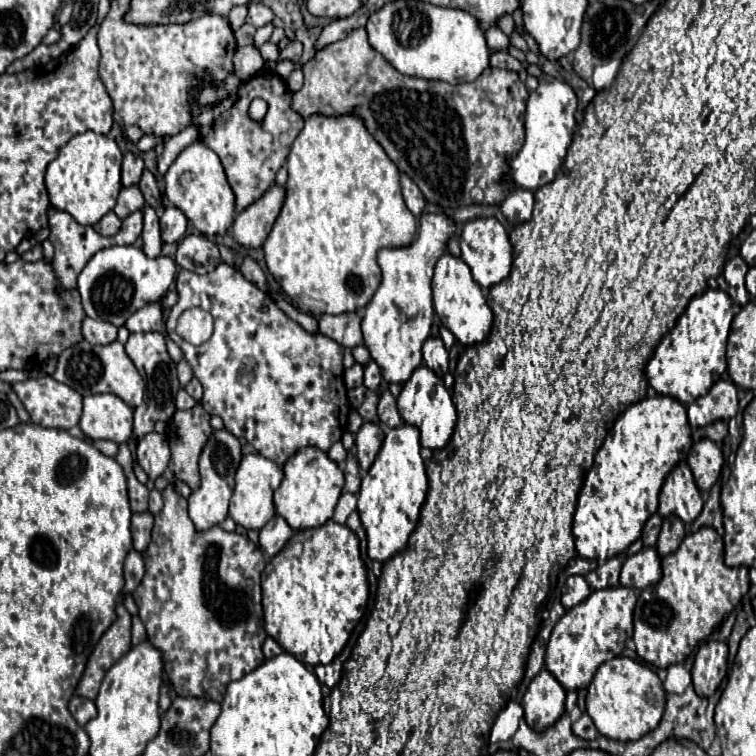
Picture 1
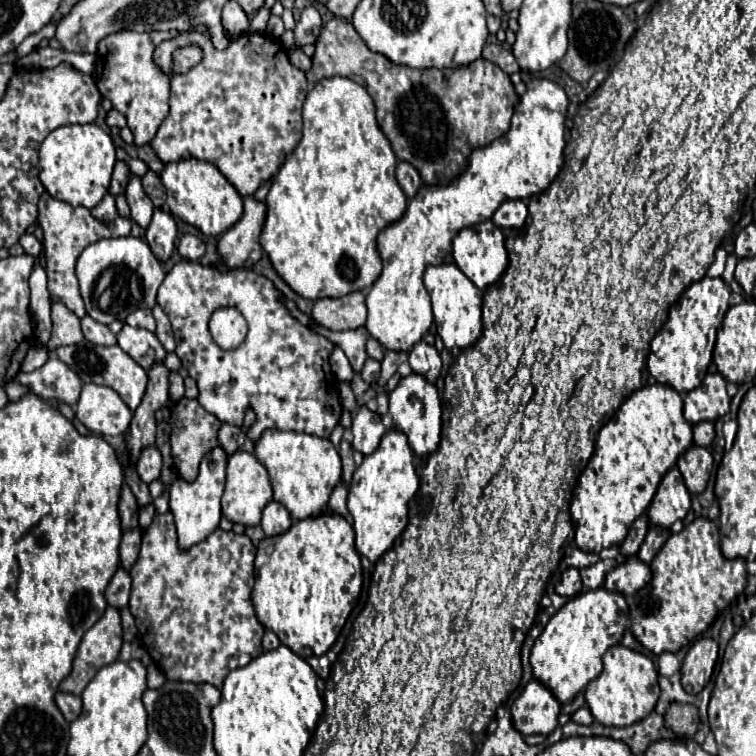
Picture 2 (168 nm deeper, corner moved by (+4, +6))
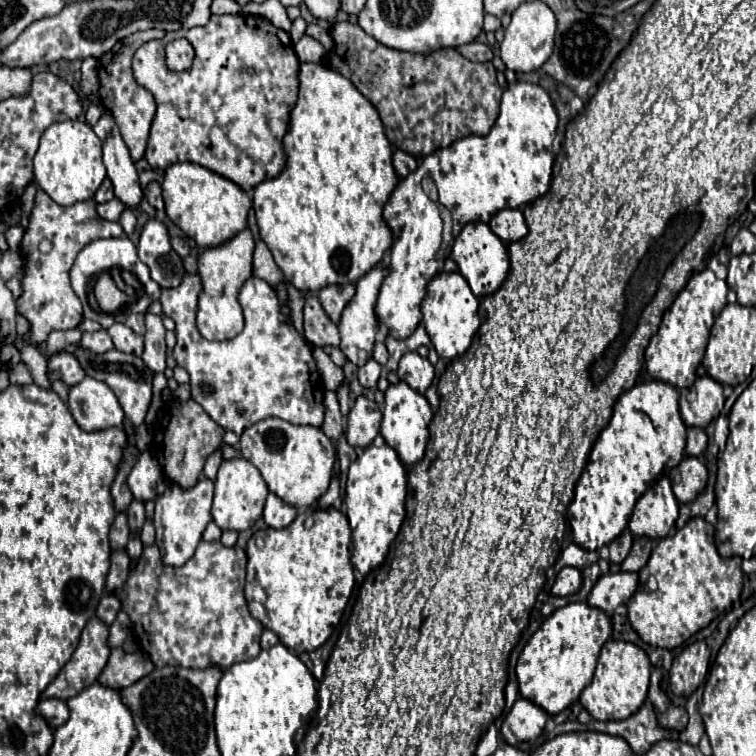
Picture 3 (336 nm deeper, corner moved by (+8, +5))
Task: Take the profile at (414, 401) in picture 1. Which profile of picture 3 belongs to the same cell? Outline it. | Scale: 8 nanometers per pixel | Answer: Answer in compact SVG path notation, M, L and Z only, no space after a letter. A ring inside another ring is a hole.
M406 382L400 384L390 384L386 394L384 394L386 402L384 402L384 420L382 420L382 428L380 434L384 436L388 446L396 446L396 452L400 454L400 460L406 464L414 464L424 456L424 448L430 440L430 420L432 420L432 408L428 404L428 400L412 390Z

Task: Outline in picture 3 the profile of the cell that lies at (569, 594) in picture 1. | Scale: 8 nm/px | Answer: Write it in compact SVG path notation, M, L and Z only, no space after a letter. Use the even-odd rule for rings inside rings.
M568 566L568 568L562 568L554 586L552 586L552 594L554 596L570 596L574 592L578 592L582 586L582 572Z

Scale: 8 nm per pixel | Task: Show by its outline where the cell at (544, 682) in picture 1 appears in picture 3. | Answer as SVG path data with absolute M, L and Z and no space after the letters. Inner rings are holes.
M518 698L502 722L500 734L508 744L518 744L526 740L534 740L542 734L546 726L548 714L526 698Z

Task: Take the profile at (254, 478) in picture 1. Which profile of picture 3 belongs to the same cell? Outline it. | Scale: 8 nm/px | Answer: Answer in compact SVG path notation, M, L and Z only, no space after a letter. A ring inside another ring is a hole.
M236 456L232 460L224 460L216 474L216 490L212 504L212 520L220 526L220 530L248 530L260 516L266 504L268 486L256 466L252 466L246 458Z

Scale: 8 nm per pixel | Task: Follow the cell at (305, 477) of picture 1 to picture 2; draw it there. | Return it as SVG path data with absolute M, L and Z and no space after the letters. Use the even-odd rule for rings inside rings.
M268 429L260 435L260 441L254 443L254 455L270 475L274 501L280 501L296 521L320 515L342 475L340 455L330 439L308 433Z

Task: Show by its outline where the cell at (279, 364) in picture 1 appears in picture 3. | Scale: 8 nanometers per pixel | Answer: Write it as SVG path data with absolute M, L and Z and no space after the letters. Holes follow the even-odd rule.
M184 274L180 286L162 288L162 312L176 324L174 358L190 374L192 398L218 422L224 430L238 436L252 424L266 418L282 418L300 426L320 428L324 422L324 382L312 356L312 346L298 334L294 324L282 314L276 290L250 276L240 292L238 302L244 310L244 330L228 342L210 342L202 338L196 328L198 298L202 280L198 274ZM206 382L214 388L212 396L204 396L200 384ZM238 408L244 414L238 414Z

